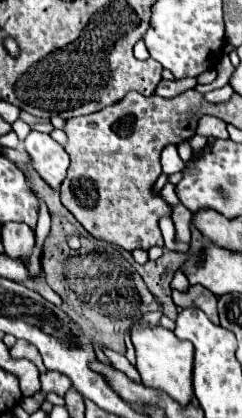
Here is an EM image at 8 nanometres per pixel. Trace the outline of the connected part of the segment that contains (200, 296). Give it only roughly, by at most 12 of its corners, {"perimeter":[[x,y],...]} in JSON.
{"perimeter":[[192,285],[190,291],[172,291],[180,309],[202,309],[218,325],[216,295],[206,287]]}

